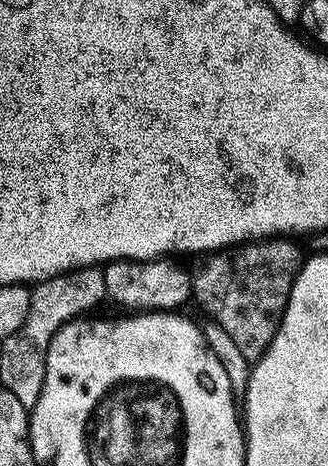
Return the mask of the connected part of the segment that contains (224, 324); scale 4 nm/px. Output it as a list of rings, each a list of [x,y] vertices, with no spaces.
[[[270,237],[232,247],[222,247],[219,251],[210,251],[197,268],[192,268],[194,300],[201,302],[201,307],[221,326],[221,331],[233,342],[233,347],[249,361],[256,361],[270,350],[277,339],[277,330],[285,316],[285,306],[293,288],[293,278],[301,269],[303,254],[289,237]]]

